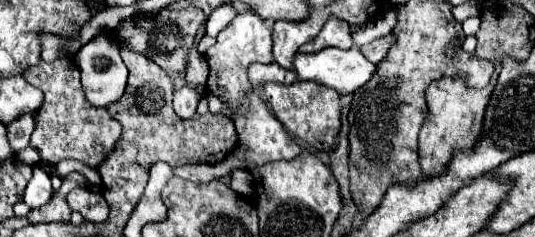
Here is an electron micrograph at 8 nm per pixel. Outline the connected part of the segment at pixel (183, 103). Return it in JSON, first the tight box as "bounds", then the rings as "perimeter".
{"bounds":[174,85,206,119],"perimeter":[[[188,85],[174,91],[174,111],[176,111],[176,115],[182,117],[182,119],[190,119],[196,113],[198,99],[204,91],[206,89],[192,89]]]}

